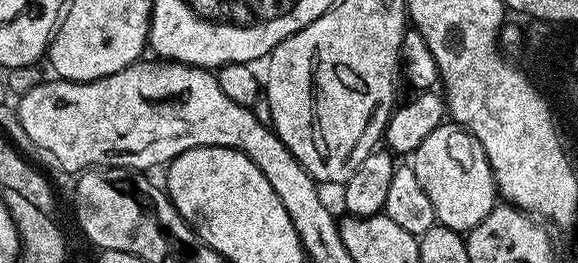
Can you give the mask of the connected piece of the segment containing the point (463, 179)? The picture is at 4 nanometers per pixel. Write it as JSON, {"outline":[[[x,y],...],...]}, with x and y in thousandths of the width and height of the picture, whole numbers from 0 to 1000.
{"outline":[[[768,464],[742,510],[737,540],[730,540],[730,555],[723,555],[723,570],[713,582],[709,631],[716,662],[723,662],[723,696],[728,700],[730,722],[737,722],[737,753],[744,753],[744,783],[751,783],[756,840],[787,882],[798,890],[815,882],[820,859],[827,859],[827,844],[834,844],[834,829],[841,829],[841,814],[848,814],[848,798],[860,772],[858,684],[851,673],[851,635],[834,555],[804,487],[791,471]]]}

